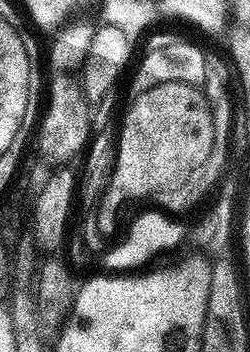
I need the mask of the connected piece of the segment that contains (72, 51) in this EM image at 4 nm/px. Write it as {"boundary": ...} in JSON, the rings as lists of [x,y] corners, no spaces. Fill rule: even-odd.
{"boundary":[[[70,22],[54,36],[51,43],[51,63],[55,67],[60,67],[64,75],[59,75],[55,80],[50,80],[51,100],[45,103],[45,110],[41,115],[41,122],[37,127],[37,139],[39,135],[39,151],[47,159],[52,159],[55,165],[63,165],[65,156],[71,155],[76,147],[83,142],[83,135],[86,130],[83,103],[80,102],[79,91],[72,85],[69,73],[73,65],[79,63],[84,53],[89,53],[89,41],[93,41],[95,27],[87,23]],[[60,34],[60,35],[59,35]],[[59,35],[59,36],[58,36]]]}

